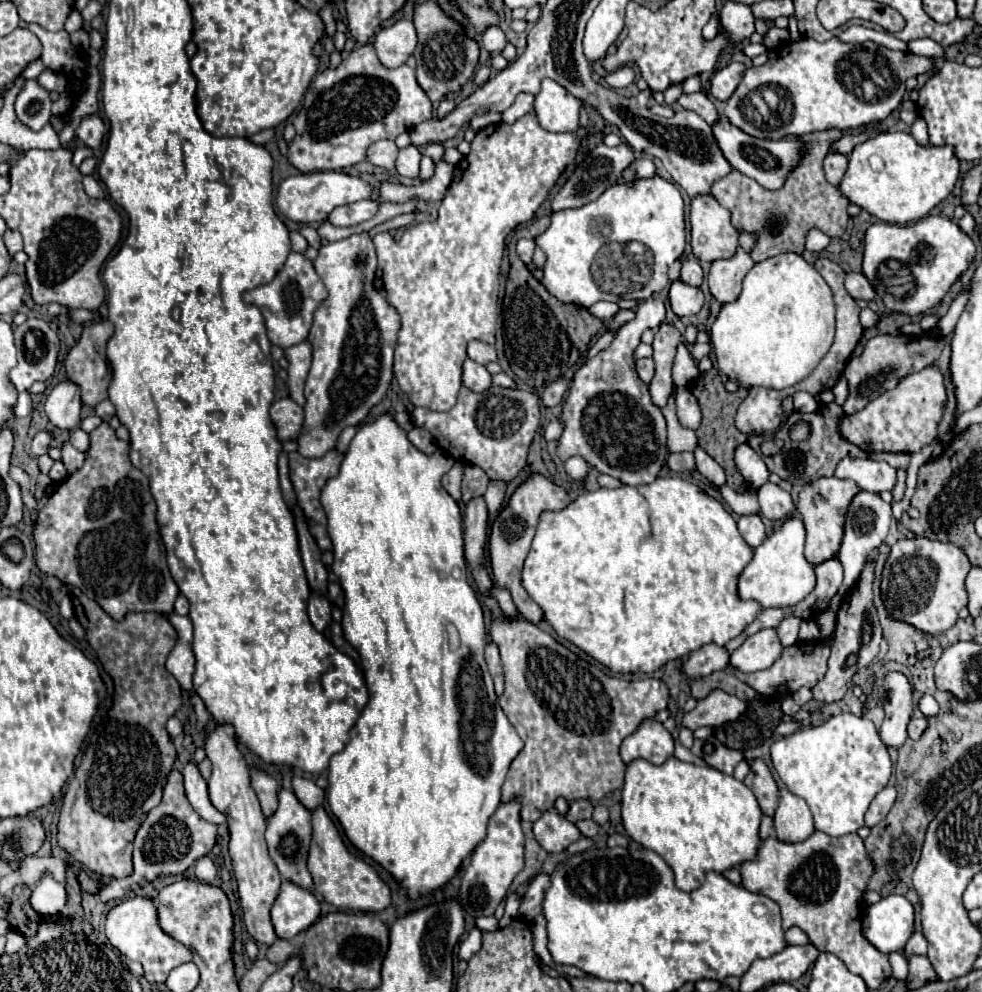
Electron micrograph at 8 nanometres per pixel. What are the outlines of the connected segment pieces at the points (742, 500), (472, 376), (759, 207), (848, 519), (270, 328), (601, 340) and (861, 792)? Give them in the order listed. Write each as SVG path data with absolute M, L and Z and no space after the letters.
M723 484L719 488L721 496L725 498L725 502L733 508L733 512L737 512L739 516L741 514L753 514L753 512L759 512L759 504L757 504L757 494L753 490L747 490L743 494L737 494L733 492L727 484Z
M465 360L465 364L463 364L463 384L467 388L471 388L473 392L487 392L487 388L491 388L491 374L487 372L485 366L481 366L473 360Z
M837 130L813 132L803 136L801 140L807 142L805 156L801 164L791 172L791 176L787 178L781 190L765 190L763 186L755 184L755 180L735 170L723 180L713 184L711 196L721 206L731 210L733 226L739 232L751 232L759 238L755 248L751 250L755 262L777 256L781 252L801 254L805 250L805 234L809 228L819 228L827 236L841 236L845 232L849 222L849 214L847 214L849 200L835 186L831 186L823 174L823 158L831 148L831 142L837 140L839 136L841 132Z
M859 490L849 508L847 508L847 514L845 514L845 526L843 526L843 542L841 542L841 548L839 548L839 560L845 568L845 580L839 588L839 592L831 598L831 604L829 604L829 612L835 614L839 612L839 604L843 600L843 596L849 592L849 588L855 586L865 562L867 562L867 556L871 550L879 548L883 542L885 542L885 536L889 532L889 524L891 524L891 504L883 502L877 494L873 492L863 492Z
M291 252L285 266L279 270L279 274L273 278L273 282L259 286L255 290L249 290L245 294L245 300L255 304L261 310L265 324L267 324L267 336L269 336L271 344L285 350L307 338L307 332L313 324L313 314L325 296L327 296L325 286L313 268L313 262L307 260L303 254Z
M607 330L607 332L603 332L599 338L597 338L597 342L595 342L595 346L593 348L589 348L589 356L595 356L597 352L601 352L601 350L605 350L607 346L611 346L611 342L613 342L613 338L615 338L615 334L617 334L617 330Z
M851 712L831 716L821 726L797 730L791 736L783 736L775 740L771 746L771 758L785 786L795 796L803 798L809 804L813 818L815 818L815 830L825 832L829 836L851 834L851 832L857 832L861 826L865 826L863 816L869 808L869 802L875 798L879 790L887 786L889 776L891 776L891 758L877 728L873 726L871 720L855 716Z

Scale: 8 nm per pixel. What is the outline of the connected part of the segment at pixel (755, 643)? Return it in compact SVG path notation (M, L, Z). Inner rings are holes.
M765 628L745 640L741 648L737 648L729 662L741 672L759 672L773 666L773 662L783 654L783 644L779 644L779 636L775 628Z

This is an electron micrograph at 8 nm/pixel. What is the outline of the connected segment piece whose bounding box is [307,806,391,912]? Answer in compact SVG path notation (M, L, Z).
M323 806L311 812L311 826L313 826L313 838L311 838L309 856L307 856L307 868L313 876L313 890L323 894L323 898L331 902L333 906L343 908L343 910L379 912L387 908L391 902L387 884L377 876L377 872L365 860L357 860L345 848L335 824L329 820Z

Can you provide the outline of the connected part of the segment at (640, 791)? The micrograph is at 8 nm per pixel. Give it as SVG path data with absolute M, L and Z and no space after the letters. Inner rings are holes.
M671 756L665 764L655 766L643 758L627 764L625 784L621 792L621 816L627 834L639 842L643 848L649 848L663 856L663 860L675 872L677 888L685 892L693 892L699 888L699 880L707 872L727 872L733 866L739 866L747 860L757 860L759 852L759 824L761 824L761 808L753 796L753 792L737 778L723 774L711 766L697 766L689 762L681 762Z

